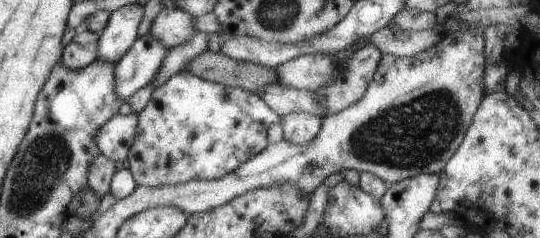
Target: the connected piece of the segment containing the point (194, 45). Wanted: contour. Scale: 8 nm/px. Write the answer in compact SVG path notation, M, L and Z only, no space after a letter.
M195 33L183 44L168 48L167 54L159 67L159 70L150 80L150 85L155 88L161 86L170 76L176 72L183 71L184 66L195 58L200 52L207 50L207 33Z

